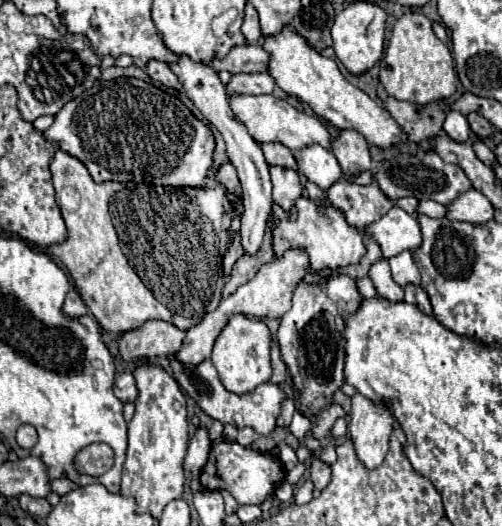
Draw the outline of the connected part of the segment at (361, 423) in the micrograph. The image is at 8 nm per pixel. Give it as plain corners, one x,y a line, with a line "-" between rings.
358,394
352,396
348,430
358,450
358,458
364,466
374,468
382,464
388,450
388,436
392,432
392,426
394,416
386,404
358,398

